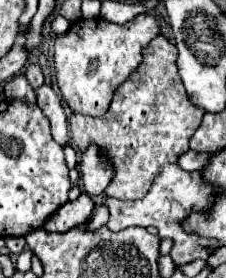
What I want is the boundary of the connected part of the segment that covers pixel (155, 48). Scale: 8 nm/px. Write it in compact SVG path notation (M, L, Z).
M159 35L145 49L143 65L139 65L139 69L127 79L127 83L119 85L113 103L103 117L81 117L75 113L71 115L69 119L71 139L77 143L77 147L83 151L83 145L87 145L87 141L95 141L95 145L99 145L115 165L115 177L111 185L105 189L107 197L115 197L115 199L145 197L151 187L151 181L159 173L159 167L165 163L177 163L177 159L189 151L189 139L195 133L195 129L201 125L201 117L205 111L197 109L197 105L189 101L175 61L177 61L177 47Z

